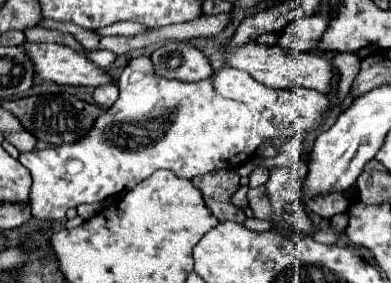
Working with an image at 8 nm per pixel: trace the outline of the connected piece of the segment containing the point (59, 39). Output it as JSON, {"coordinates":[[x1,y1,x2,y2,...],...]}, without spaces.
{"coordinates":[[30,27,24,31,26,35,26,41,34,41,34,43,60,43,60,45,68,45,76,51,82,49,82,45,72,37,72,35,66,35,66,33,60,33,60,31,50,31,50,29,44,29,44,27]]}

